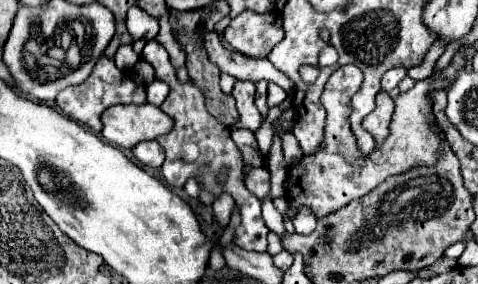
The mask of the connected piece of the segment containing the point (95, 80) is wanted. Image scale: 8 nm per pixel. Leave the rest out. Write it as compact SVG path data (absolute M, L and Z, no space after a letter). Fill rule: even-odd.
M102 56L92 74L88 76L86 82L78 84L78 86L70 86L66 90L62 90L56 98L56 104L64 110L64 114L80 124L86 124L90 126L92 130L100 132L102 130L102 122L100 122L100 114L108 108L108 106L114 106L114 104L144 104L146 102L146 88L144 86L138 86L134 84L132 76L128 72L122 72L114 66L114 60Z

